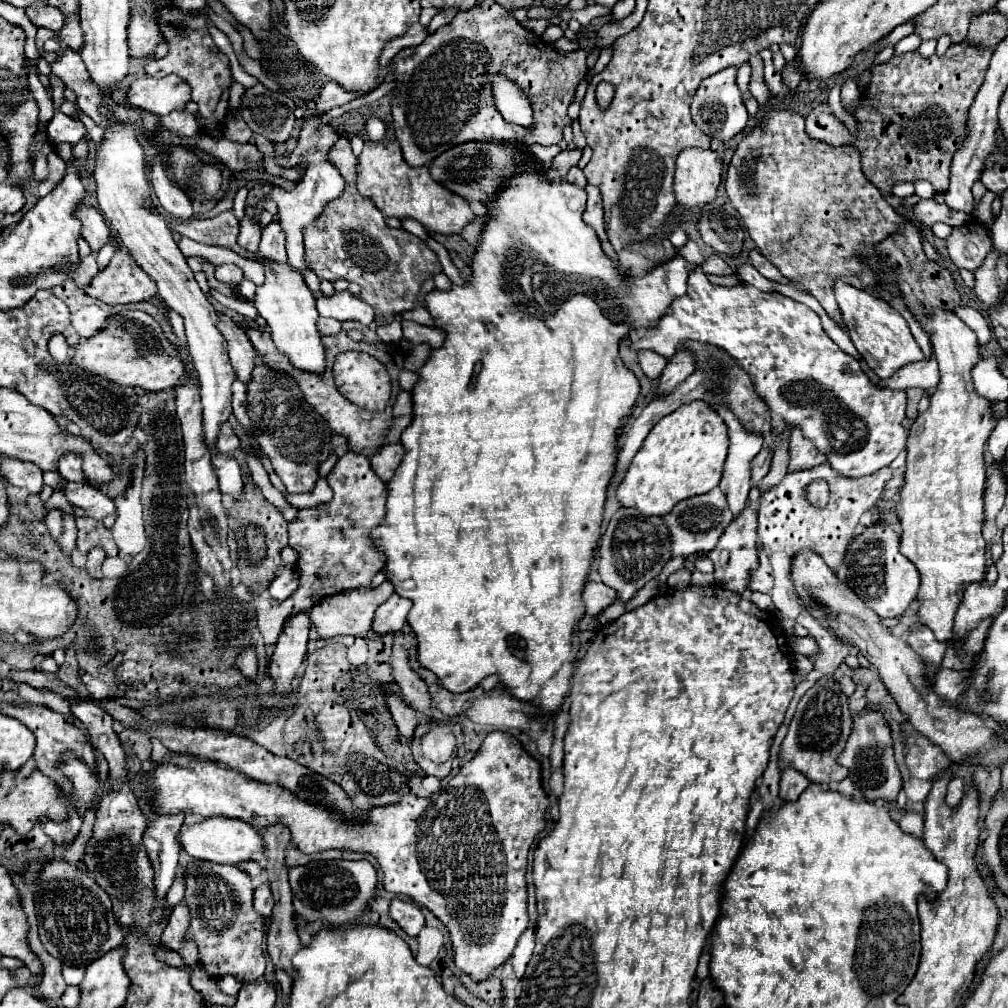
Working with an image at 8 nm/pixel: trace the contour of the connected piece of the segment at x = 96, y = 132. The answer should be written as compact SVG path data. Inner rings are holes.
M80 113L80 121L86 125L86 131L88 131L90 139L92 139L94 145L98 147L98 139L102 139L102 129L100 129L88 115L84 115L84 113Z

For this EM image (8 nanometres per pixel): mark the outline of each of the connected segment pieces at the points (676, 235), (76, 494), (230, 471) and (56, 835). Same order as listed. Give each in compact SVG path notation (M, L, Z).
M674 227L674 229L670 229L668 231L668 239L672 241L672 245L674 247L684 247L686 243L688 243L688 237L686 237L686 233L684 233L684 229L680 229L680 227Z
M88 481L66 483L66 499L72 505L82 507L88 517L98 519L98 521L102 521L106 515L114 513L114 501L110 501L104 493L94 489Z
M216 453L212 455L212 465L220 479L220 491L236 499L242 493L242 473L238 461L230 455Z
M70 813L70 819L66 821L60 821L60 823L54 823L54 821L46 821L44 823L44 831L46 835L52 839L52 843L74 843L78 833L80 833L80 825L82 825L82 819L78 813Z

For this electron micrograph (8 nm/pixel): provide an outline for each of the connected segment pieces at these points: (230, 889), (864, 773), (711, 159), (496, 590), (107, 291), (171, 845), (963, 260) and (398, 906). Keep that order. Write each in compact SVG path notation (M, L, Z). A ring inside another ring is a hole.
M192 859L186 875L186 897L190 903L190 939L196 941L200 963L212 979L234 975L238 981L258 981L266 969L264 923L252 907L250 877L234 865L218 865Z
M866 705L852 723L852 733L850 739L846 741L846 751L838 755L838 763L848 769L848 777L854 781L854 785L866 795L866 799L886 799L894 801L898 791L902 789L902 777L894 761L894 743L892 743L892 733L888 727L888 721L884 715Z
M684 149L676 159L674 193L678 207L672 213L702 208L716 197L722 181L724 163L718 151L710 149Z
M520 143L520 149L526 153L526 161L516 167L512 177L502 187L498 187L498 191L486 203L486 227L480 233L480 243L472 255L470 279L462 287L452 285L448 291L434 289L428 295L428 311L434 317L434 325L446 333L446 339L442 347L430 351L426 363L418 369L420 379L412 387L412 423L402 431L400 439L406 455L386 485L386 517L382 525L374 527L370 537L374 539L376 549L386 555L386 581L394 585L394 591L400 597L408 597L414 603L406 621L416 635L416 659L424 669L438 677L444 689L450 693L464 693L478 687L484 677L496 675L498 683L508 689L514 699L532 703L544 711L544 715L556 715L570 693L570 679L578 655L578 621L584 617L582 591L588 583L592 559L600 545L598 541L604 519L606 489L616 473L616 459L620 451L618 429L622 427L622 421L630 417L632 407L640 395L640 381L622 363L618 351L622 339L626 339L630 331L658 325L670 303L686 293L690 271L686 269L686 259L682 255L658 263L640 277L630 277L628 273L620 271L618 263L614 263L602 251L596 231L582 221L582 213L586 209L586 191L570 183L566 177L550 179L546 175L560 147L526 147ZM510 635L518 635L522 643L510 643Z
M118 251L110 265L90 281L86 295L106 305L126 305L152 299L156 287L154 281L138 269L134 259L130 259L128 251Z
M154 813L154 821L148 823L148 829L144 833L144 845L152 861L152 867L156 871L154 883L156 883L158 897L164 897L174 881L178 853L180 853L180 845L176 839L178 839L182 821L184 821L184 815Z
M978 221L954 227L952 235L948 237L948 253L954 265L960 269L976 271L984 263L990 249L990 229Z
M394 899L390 905L390 917L410 935L410 937L418 937L418 933L424 927L424 915L420 911L418 905L410 903L410 901L400 901Z

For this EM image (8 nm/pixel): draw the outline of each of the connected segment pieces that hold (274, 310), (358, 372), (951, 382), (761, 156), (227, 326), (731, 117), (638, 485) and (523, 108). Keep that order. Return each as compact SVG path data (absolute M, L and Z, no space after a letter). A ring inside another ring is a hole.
M254 255L258 263L264 263L264 283L256 287L254 305L258 313L266 319L272 339L276 347L290 357L290 363L296 369L322 373L324 371L324 349L320 343L320 333L316 329L318 311L314 307L314 293L308 289L306 281L302 281L302 273L298 269L292 269L288 263L274 263L268 259L262 259L262 255Z
M344 351L332 365L334 385L352 403L368 411L384 411L390 399L386 367L368 353Z
M926 309L912 311L922 329L930 335L930 345L940 367L940 383L930 395L930 407L920 413L908 433L908 457L906 457L906 479L900 489L900 501L896 503L898 519L902 525L900 551L920 571L918 621L932 629L938 641L954 643L954 613L962 601L962 595L970 583L982 583L986 577L986 547L982 537L984 523L984 481L986 481L986 441L996 427L992 413L994 401L982 399L974 391L972 367L978 363L980 345L974 331L952 311L952 309Z
M786 109L766 113L758 127L738 143L726 175L726 193L738 211L738 219L748 229L762 255L768 257L784 277L802 285L806 293L814 295L838 327L842 327L842 319L832 291L834 281L842 279L860 289L874 289L876 285L874 273L866 269L854 255L856 247L864 241L878 243L886 237L882 233L894 233L906 223L906 219L886 203L882 193L868 179L864 179L860 169L860 153L856 147L834 147L824 141L810 139L804 131L804 117ZM768 243L780 243L784 253L780 257L770 255L766 249Z
M220 315L218 323L216 323L218 331L224 335L226 343L228 343L228 355L230 355L230 363L234 367L234 373L240 381L248 383L250 381L250 373L254 369L256 363L256 351L246 335L246 331L242 327L238 327L228 315Z
M728 67L724 71L718 71L718 73L702 79L698 91L694 93L692 119L708 137L728 141L734 135L738 135L748 123L748 111L742 103L742 97L740 97L738 85L736 85L736 73L738 73L736 67Z
M692 401L688 405L682 405L672 415L662 417L660 423L656 423L654 429L648 433L644 445L632 459L626 477L618 485L616 499L620 501L622 507L634 507L644 515L666 515L682 499L688 499L694 495L704 495L720 483L728 448L728 427L716 411L710 411L710 407L702 401Z
M496 75L492 79L492 95L494 95L494 105L498 113L504 115L504 121L520 125L524 129L532 129L532 123L534 123L532 103L512 79Z

